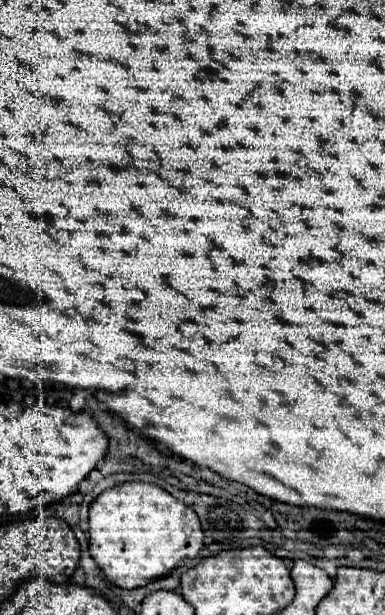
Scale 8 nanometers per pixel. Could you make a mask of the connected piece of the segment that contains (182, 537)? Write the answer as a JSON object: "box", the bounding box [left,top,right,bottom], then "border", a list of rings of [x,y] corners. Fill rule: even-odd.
{"box":[88,483,204,589],"border":[[[124,483],[116,485],[90,505],[90,529],[88,529],[88,543],[90,555],[104,571],[104,575],[122,589],[136,589],[148,585],[152,579],[168,577],[176,567],[180,567],[182,559],[198,557],[198,551],[204,547],[204,533],[198,521],[198,515],[186,503],[178,501],[170,493],[166,493],[158,485],[148,483]]]}

